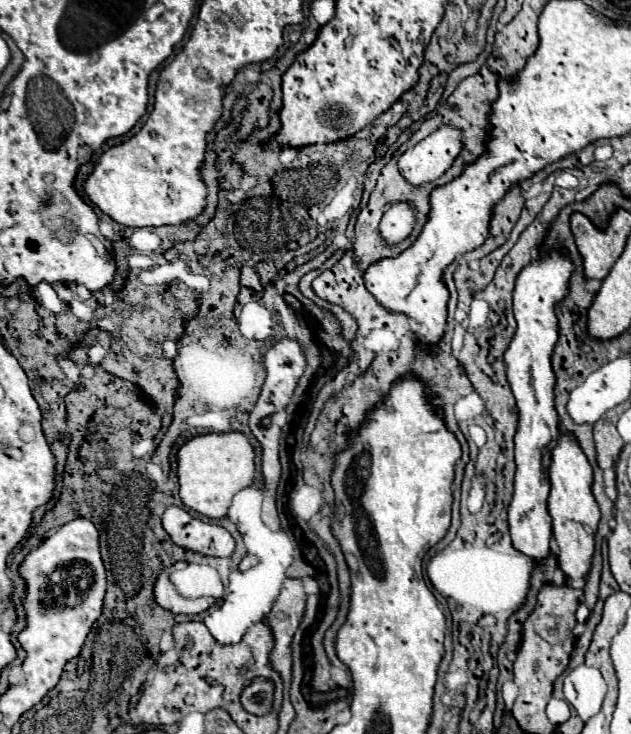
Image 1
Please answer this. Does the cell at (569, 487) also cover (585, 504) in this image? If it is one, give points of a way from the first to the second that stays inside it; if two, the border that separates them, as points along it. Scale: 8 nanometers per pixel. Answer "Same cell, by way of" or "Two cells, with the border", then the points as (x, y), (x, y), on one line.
Same cell, by way of (578, 497)

